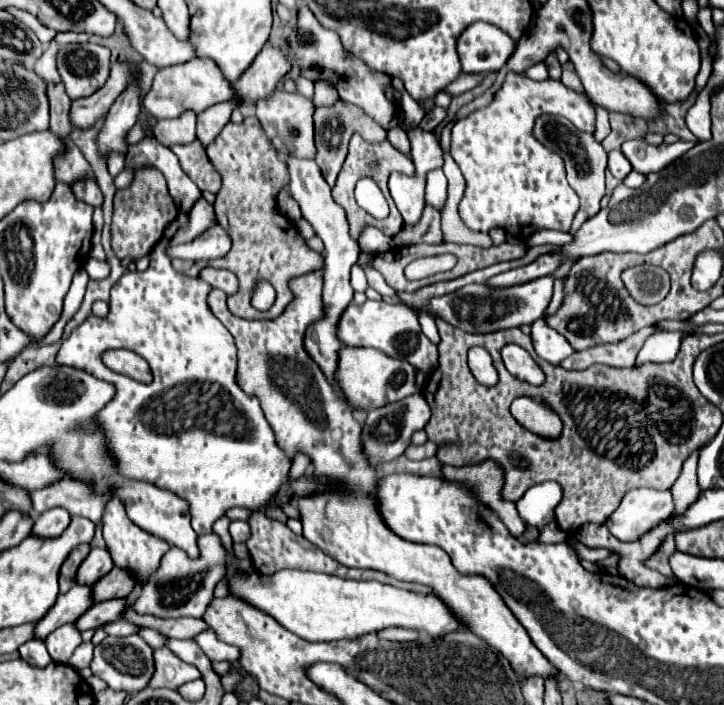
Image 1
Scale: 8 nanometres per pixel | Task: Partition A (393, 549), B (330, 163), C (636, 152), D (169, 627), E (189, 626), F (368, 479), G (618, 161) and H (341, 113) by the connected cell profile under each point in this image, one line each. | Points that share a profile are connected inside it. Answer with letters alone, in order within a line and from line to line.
A F
B H
C
D E
G

